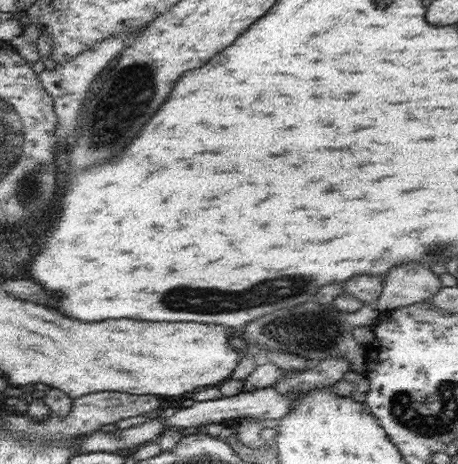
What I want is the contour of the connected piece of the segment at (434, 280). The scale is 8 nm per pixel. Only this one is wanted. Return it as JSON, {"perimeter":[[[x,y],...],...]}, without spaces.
{"perimeter":[[[404,264],[386,274],[375,305],[383,315],[401,306],[431,301],[442,287],[439,276],[433,274],[430,268],[420,264]]]}

